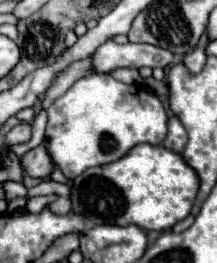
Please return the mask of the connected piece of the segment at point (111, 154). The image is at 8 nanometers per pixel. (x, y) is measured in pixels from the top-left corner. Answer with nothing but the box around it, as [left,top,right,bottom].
[46,74,168,180]

